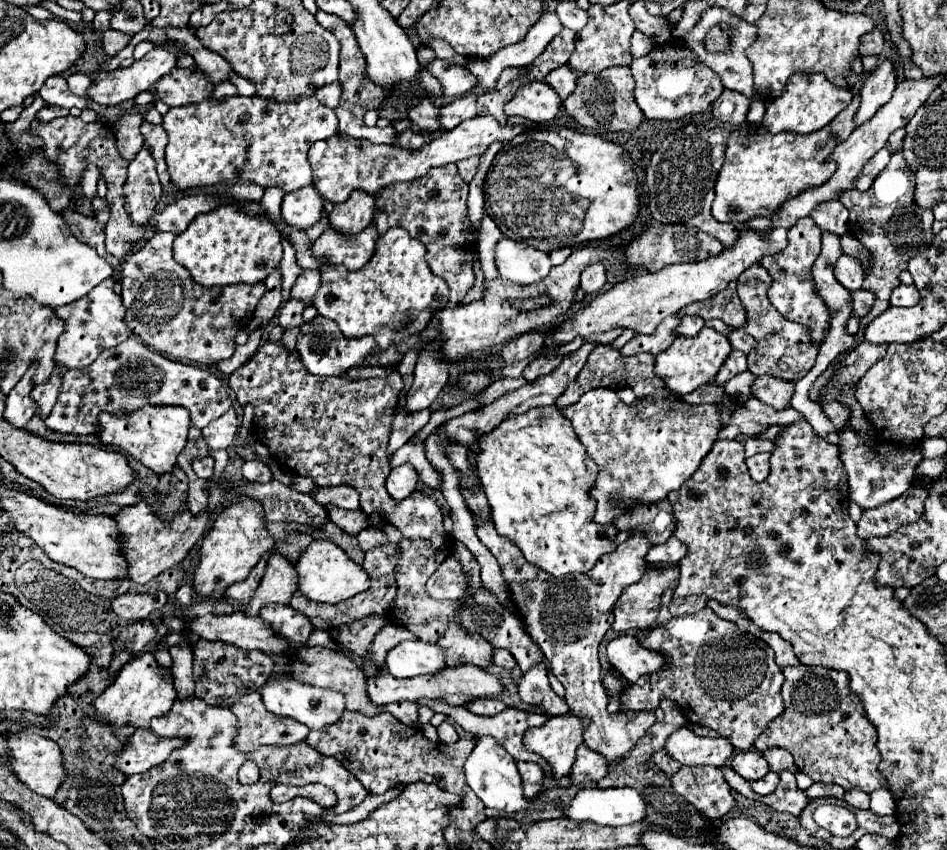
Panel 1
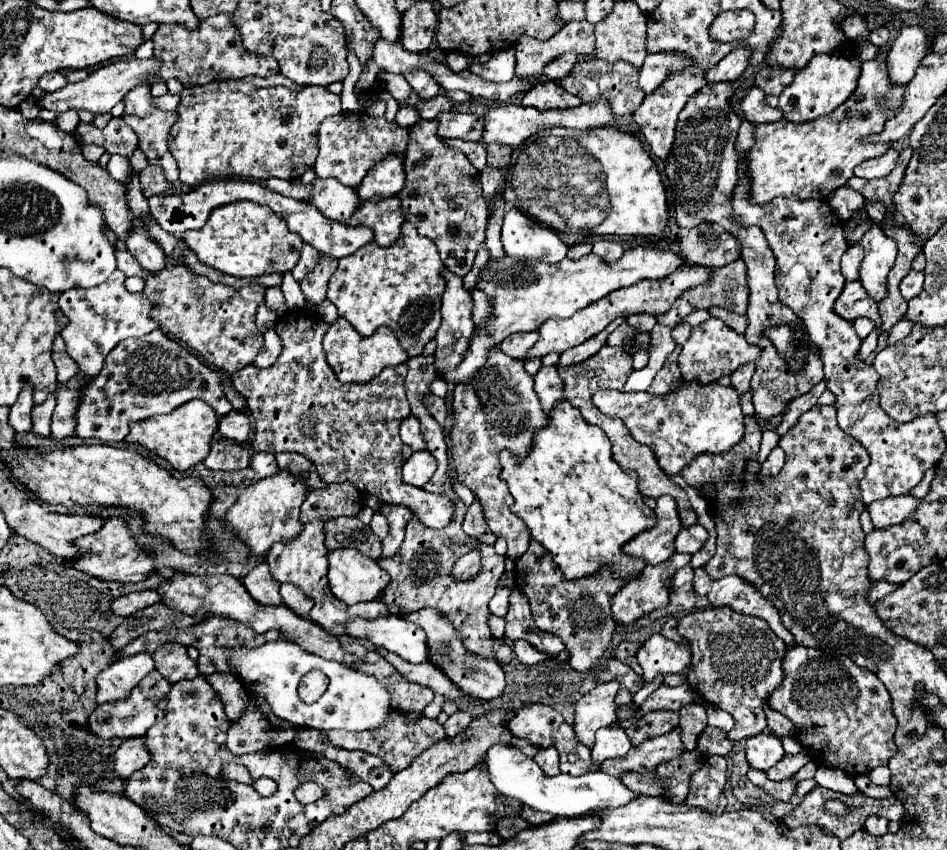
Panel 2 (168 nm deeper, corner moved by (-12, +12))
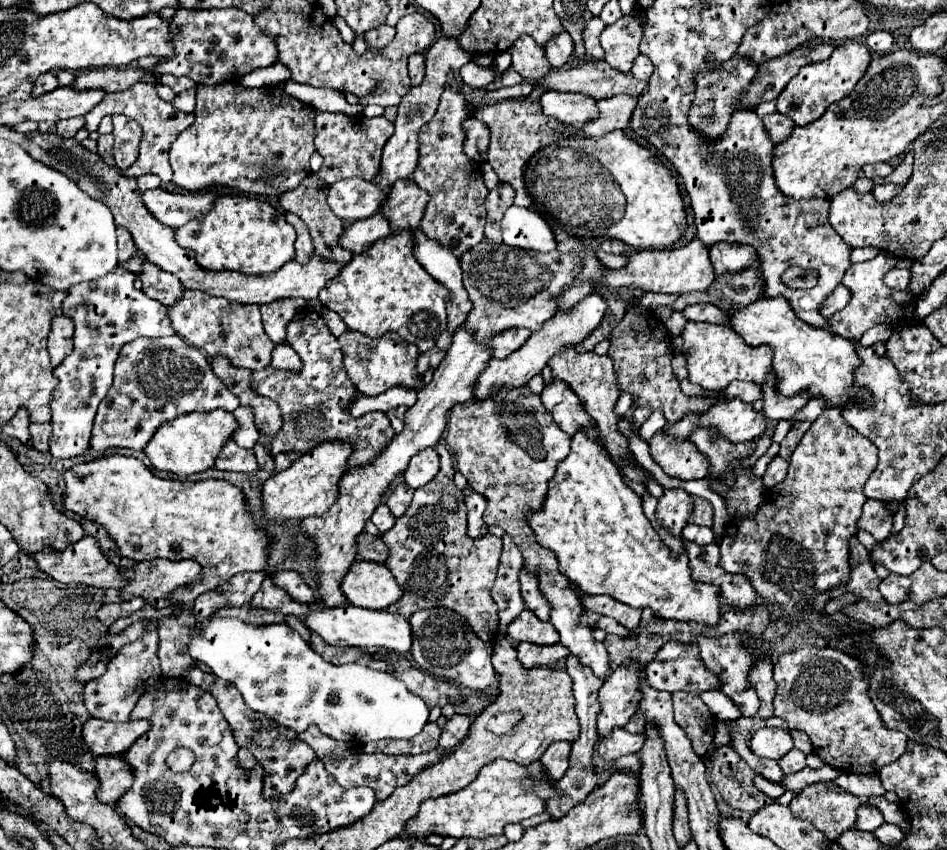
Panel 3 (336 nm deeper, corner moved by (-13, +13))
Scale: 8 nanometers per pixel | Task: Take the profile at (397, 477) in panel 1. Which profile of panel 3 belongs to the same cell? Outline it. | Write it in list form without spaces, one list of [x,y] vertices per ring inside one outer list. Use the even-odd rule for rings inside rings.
[[[425,448],[419,454],[415,454],[405,470],[405,482],[409,488],[417,490],[425,484],[429,484],[429,480],[433,480],[433,476],[437,474],[439,468],[439,456],[433,448]]]

